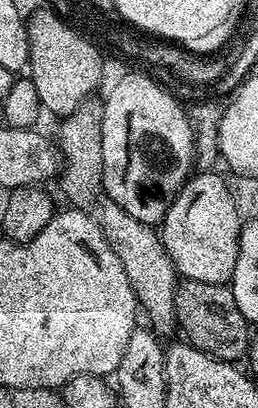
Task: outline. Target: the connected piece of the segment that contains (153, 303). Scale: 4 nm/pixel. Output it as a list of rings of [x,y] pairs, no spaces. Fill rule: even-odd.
[[[74,147],[74,153],[62,154],[62,178],[64,177],[64,193],[68,196],[67,204],[90,215],[90,219],[98,223],[106,243],[110,243],[122,267],[126,267],[126,275],[136,292],[139,308],[143,316],[144,313],[148,316],[147,324],[157,334],[165,335],[176,325],[178,274],[161,234],[153,226],[134,219],[134,215],[118,207],[118,203],[110,199],[102,175],[102,153],[78,153],[78,149],[80,147]]]

